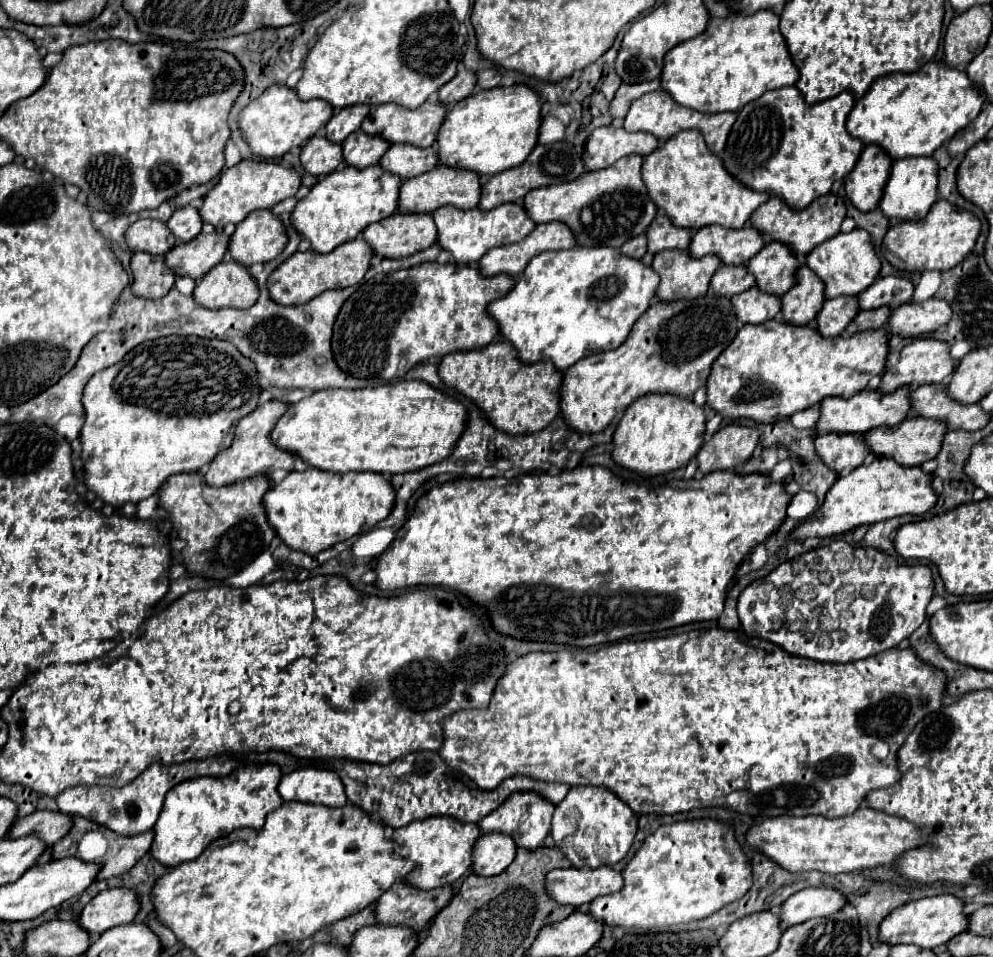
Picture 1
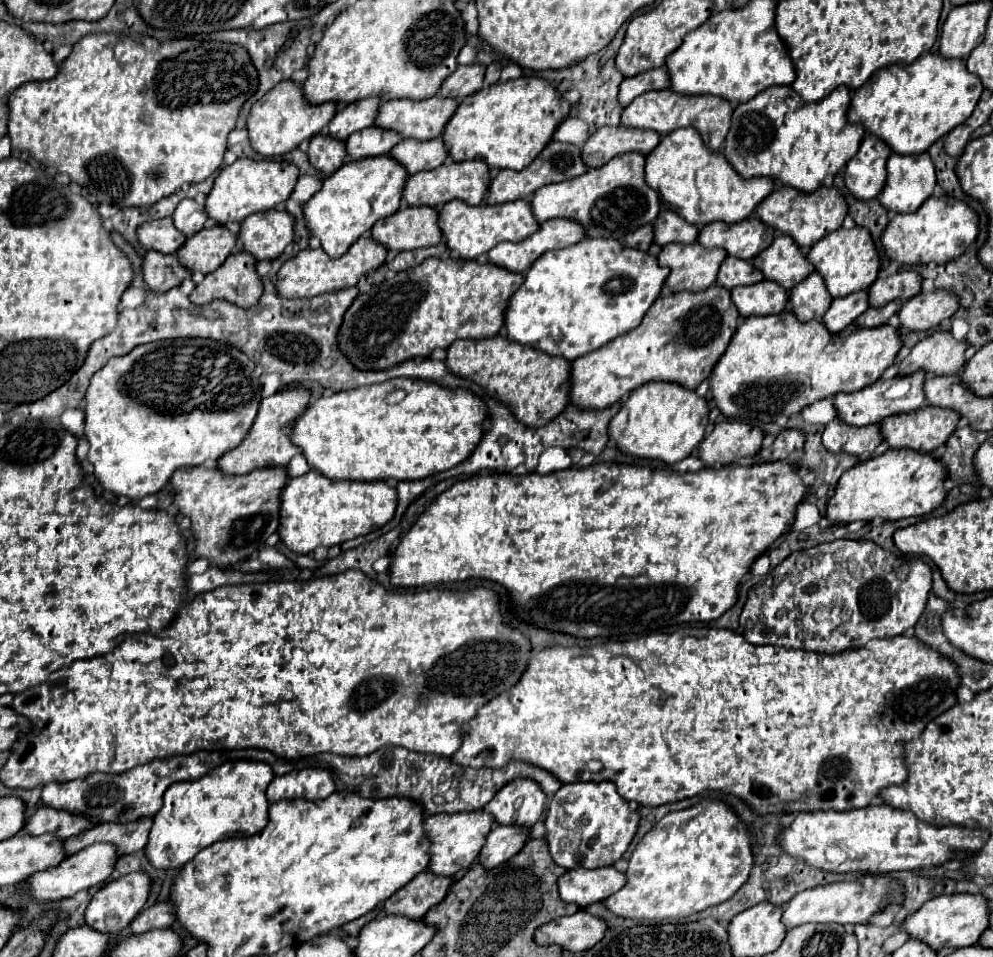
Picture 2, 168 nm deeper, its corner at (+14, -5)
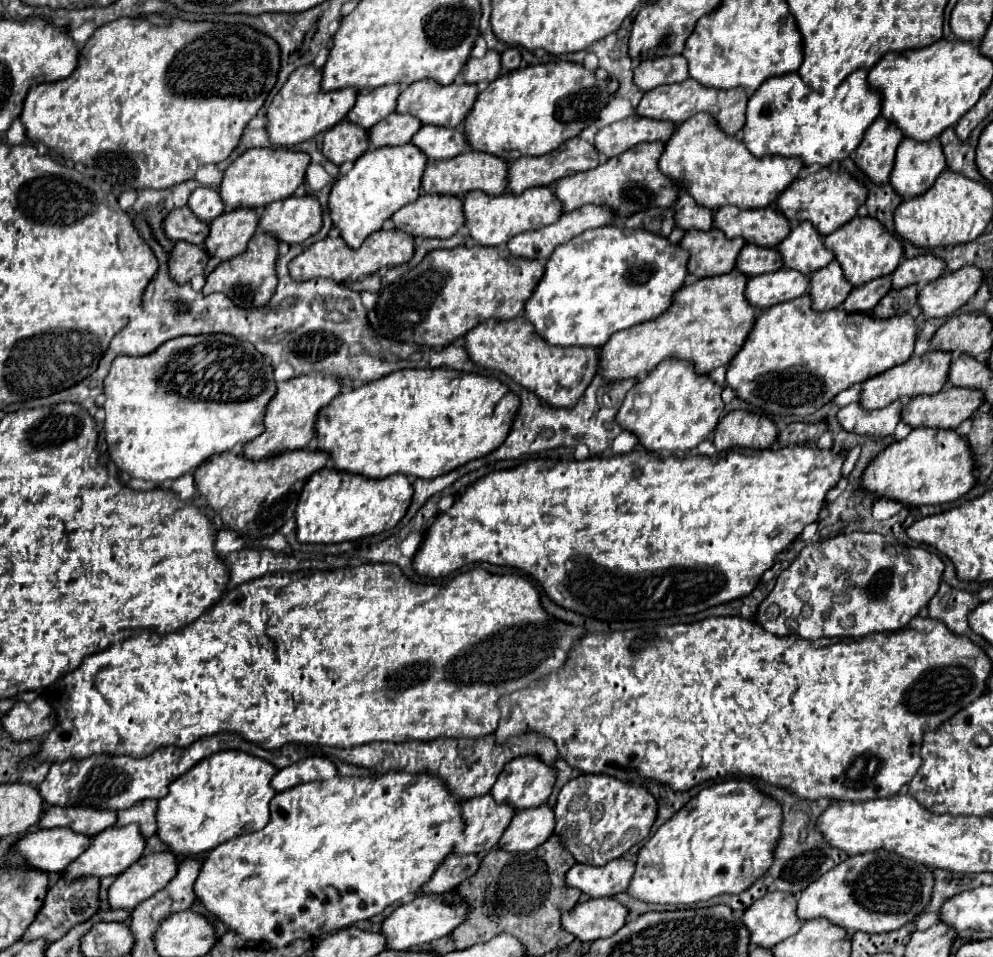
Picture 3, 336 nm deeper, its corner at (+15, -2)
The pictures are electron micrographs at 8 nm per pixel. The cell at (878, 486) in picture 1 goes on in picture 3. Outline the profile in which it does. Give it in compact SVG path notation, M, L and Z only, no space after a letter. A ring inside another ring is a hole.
M916 428L912 430L904 440L892 442L882 454L878 454L878 460L874 460L868 470L864 472L862 486L882 498L892 498L910 506L922 506L922 504L944 504L952 502L966 492L972 490L976 484L974 476L974 456L972 448L966 440L966 436L960 436L956 430L940 430L940 428Z

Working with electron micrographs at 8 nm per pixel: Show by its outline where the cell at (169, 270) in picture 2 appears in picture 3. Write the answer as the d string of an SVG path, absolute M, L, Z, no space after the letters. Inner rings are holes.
M176 242L172 254L170 254L170 276L178 282L190 282L192 276L202 274L206 262L210 260L204 246L188 244L188 242Z

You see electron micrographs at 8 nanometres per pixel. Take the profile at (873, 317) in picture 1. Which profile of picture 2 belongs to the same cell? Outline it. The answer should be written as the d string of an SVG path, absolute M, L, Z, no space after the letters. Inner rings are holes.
M887 303L885 307L877 307L877 309L867 309L861 317L855 319L857 327L879 327L883 325L891 315L895 315L899 311L899 303Z

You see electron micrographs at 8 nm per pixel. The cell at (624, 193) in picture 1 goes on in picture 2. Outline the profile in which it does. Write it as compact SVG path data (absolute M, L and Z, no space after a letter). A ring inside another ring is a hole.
M641 153L615 155L599 169L589 169L585 175L545 185L541 191L535 191L531 199L531 213L539 223L557 217L577 221L589 239L601 237L621 241L629 231L635 231L645 223L653 223L661 209L657 193L647 187L643 179L643 167L645 155Z

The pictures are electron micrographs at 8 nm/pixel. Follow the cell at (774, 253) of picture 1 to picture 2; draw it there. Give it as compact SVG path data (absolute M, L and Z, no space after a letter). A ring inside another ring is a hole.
M777 235L765 251L753 257L751 265L763 273L763 279L775 281L787 291L813 273L813 265L805 259L803 251L785 235Z

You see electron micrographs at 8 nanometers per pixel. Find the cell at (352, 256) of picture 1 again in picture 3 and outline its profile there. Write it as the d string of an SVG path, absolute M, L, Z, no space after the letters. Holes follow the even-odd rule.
M382 228L368 236L360 248L348 248L344 240L338 238L326 238L320 242L314 242L310 248L306 248L300 256L296 256L290 262L290 276L294 280L312 280L312 278L330 278L334 282L346 282L346 280L360 280L368 274L378 272L380 268L388 266L400 266L406 264L414 256L414 236L400 232L396 228Z

